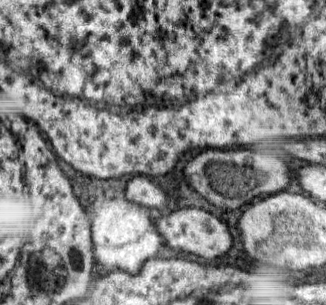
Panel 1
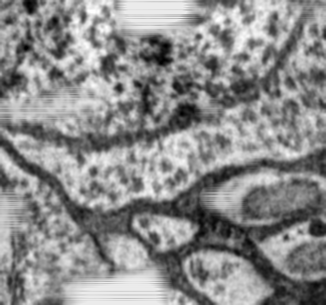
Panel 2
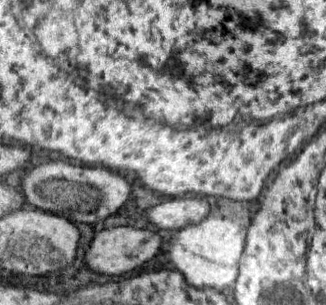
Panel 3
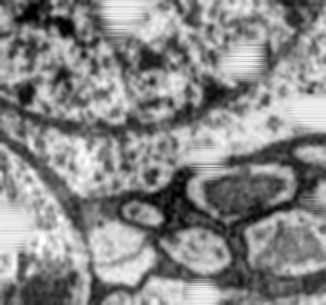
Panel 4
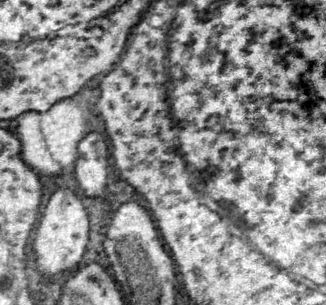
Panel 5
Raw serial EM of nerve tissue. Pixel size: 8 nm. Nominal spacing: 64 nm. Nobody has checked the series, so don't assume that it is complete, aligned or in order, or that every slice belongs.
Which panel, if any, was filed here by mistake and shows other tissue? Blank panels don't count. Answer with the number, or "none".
none

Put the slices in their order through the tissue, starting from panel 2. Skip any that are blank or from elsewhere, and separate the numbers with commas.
2, 5, 3, 4, 1

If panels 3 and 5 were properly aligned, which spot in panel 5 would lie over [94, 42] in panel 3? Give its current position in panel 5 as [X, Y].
[282, 210]

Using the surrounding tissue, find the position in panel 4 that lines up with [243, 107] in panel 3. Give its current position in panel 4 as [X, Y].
[86, 110]

